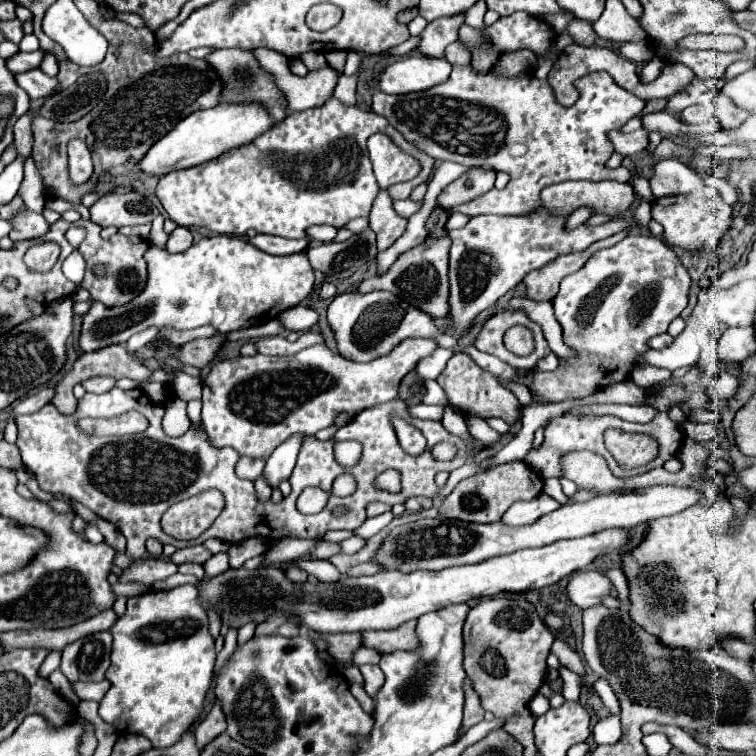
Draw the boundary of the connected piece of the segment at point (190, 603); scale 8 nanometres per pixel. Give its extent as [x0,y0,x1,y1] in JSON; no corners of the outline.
[100,584,214,748]

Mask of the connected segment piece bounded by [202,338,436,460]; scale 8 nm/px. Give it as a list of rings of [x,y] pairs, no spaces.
[[[412,338],[412,340],[404,340],[390,354],[386,354],[378,360],[372,360],[372,362],[346,360],[346,358],[330,352],[326,344],[310,346],[294,356],[280,356],[280,358],[264,356],[264,354],[232,356],[232,358],[216,362],[204,380],[202,426],[214,448],[230,446],[240,456],[266,460],[270,456],[270,452],[274,452],[274,448],[278,448],[278,444],[286,442],[296,432],[316,434],[318,430],[332,426],[340,412],[354,416],[354,414],[362,412],[364,408],[372,408],[372,406],[394,400],[398,394],[400,380],[410,370],[414,370],[416,362],[420,358],[430,356],[434,350],[436,350],[434,340]]]

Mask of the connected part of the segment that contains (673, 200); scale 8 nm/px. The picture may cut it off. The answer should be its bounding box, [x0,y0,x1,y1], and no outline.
[652,190,732,250]

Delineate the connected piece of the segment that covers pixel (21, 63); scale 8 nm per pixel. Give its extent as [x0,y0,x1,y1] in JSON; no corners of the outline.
[6,50,44,74]

